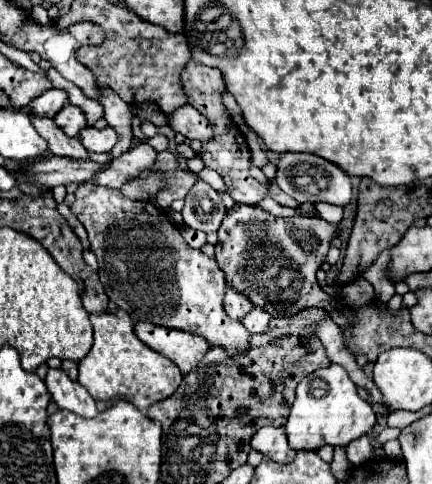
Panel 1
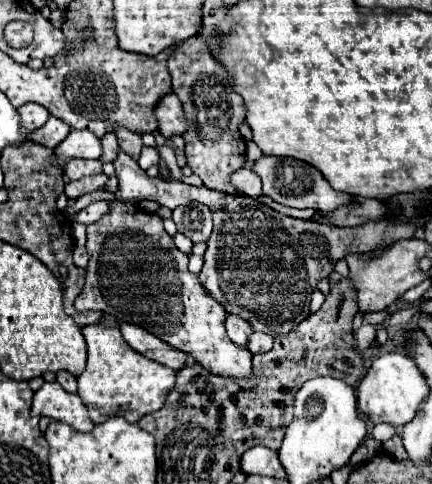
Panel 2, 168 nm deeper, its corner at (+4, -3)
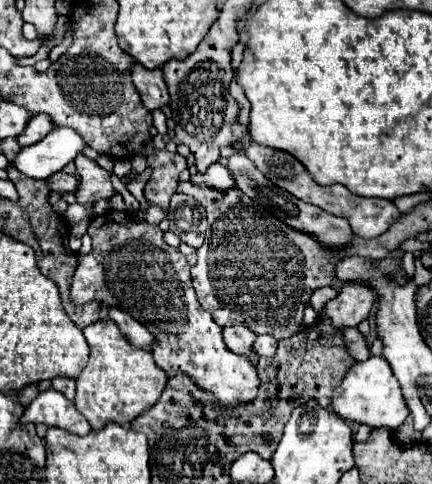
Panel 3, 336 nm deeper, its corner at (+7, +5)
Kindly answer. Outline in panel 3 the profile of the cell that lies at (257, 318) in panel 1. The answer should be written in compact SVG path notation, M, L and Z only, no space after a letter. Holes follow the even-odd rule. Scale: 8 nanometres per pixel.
M257 336L253 350L255 350L259 356L271 358L271 356L277 352L277 340L273 340L273 336Z

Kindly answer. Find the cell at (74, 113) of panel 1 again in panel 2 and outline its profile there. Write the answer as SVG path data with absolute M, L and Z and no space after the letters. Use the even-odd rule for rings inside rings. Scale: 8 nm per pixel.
M50 116L48 122L42 128L34 130L32 140L40 142L40 144L44 144L48 148L56 148L68 136L68 132L70 132L70 126L66 122L62 122L60 118Z

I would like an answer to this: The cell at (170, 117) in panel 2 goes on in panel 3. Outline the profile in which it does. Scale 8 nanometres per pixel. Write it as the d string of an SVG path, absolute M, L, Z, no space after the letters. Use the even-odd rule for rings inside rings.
M135 62L131 66L131 78L145 108L155 110L169 102L169 94L167 94L167 86L165 86L161 70L147 70L143 68L143 64Z

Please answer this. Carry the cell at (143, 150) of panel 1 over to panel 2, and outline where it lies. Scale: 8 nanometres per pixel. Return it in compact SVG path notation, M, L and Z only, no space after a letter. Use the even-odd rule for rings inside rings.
M104 172L102 174L94 174L94 176L84 176L80 180L74 180L74 182L66 184L64 194L68 198L80 198L82 194L88 194L88 192L94 192L94 190L104 188L106 182L108 182L108 176Z

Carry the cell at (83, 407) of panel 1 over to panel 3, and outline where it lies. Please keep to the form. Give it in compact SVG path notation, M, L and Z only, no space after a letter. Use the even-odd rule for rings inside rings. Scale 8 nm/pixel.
M53 388L47 392L41 392L27 406L25 414L21 416L21 424L23 426L25 424L55 426L55 428L63 428L77 436L85 436L91 432L89 422L81 416L81 412L75 408L75 404Z

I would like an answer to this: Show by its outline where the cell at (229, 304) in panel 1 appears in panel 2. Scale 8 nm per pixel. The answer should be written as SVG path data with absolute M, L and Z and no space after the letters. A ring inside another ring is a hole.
M228 314L226 316L226 332L236 344L246 344L248 336L252 334L252 328L244 318L240 318L236 314Z

